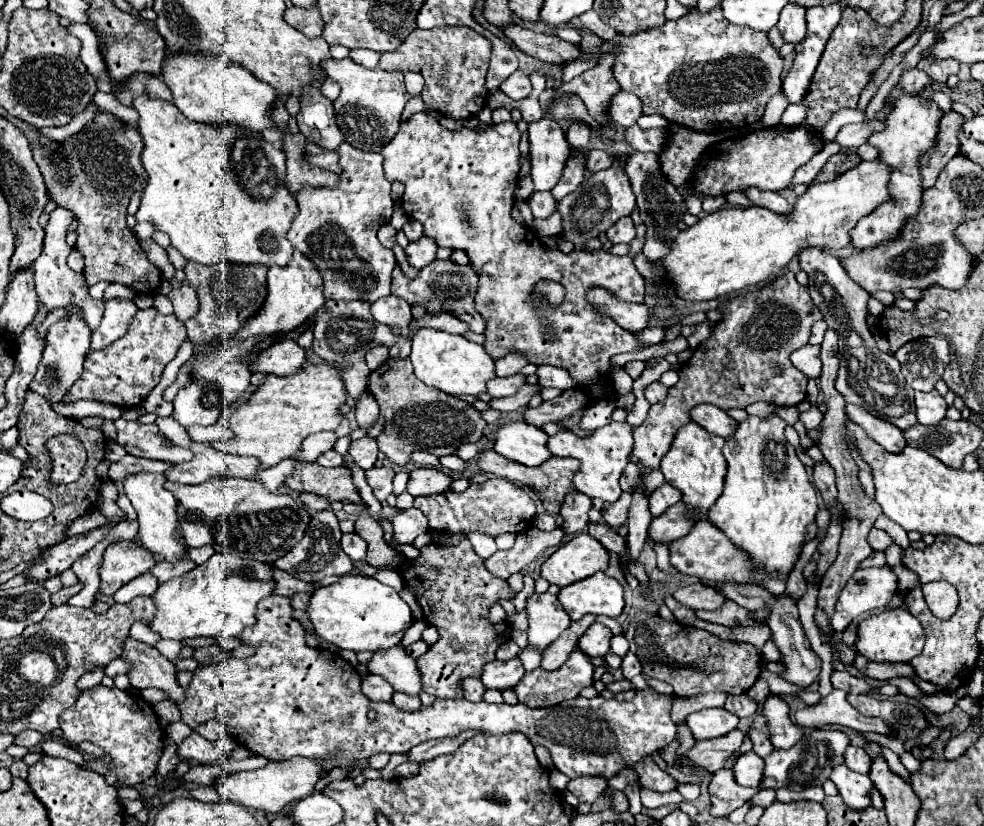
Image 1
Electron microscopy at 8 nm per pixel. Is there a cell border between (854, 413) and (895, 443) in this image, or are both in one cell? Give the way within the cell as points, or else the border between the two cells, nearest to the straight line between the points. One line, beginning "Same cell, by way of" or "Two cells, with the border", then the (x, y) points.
Same cell, by way of (874, 430)

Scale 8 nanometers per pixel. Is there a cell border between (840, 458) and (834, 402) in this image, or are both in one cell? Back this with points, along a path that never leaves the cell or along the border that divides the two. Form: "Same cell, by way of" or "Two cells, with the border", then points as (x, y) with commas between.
Same cell, by way of (833, 430)

